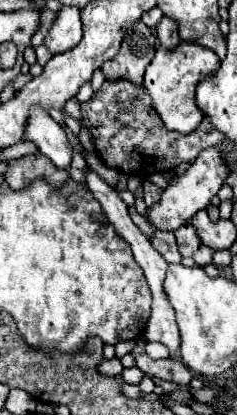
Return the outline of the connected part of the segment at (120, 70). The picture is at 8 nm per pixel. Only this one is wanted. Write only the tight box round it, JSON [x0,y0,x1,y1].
[101,22,157,88]

